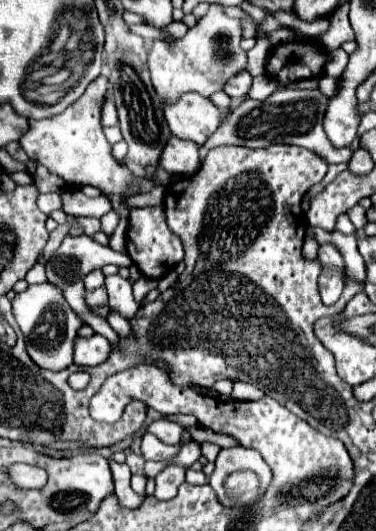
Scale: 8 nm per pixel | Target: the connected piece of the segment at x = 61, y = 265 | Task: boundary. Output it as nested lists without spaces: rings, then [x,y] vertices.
[[[67,236],[63,240],[63,244],[57,248],[55,256],[47,262],[47,280],[53,282],[55,286],[61,286],[65,300],[69,302],[69,306],[73,306],[73,310],[77,310],[81,314],[81,318],[85,318],[85,324],[89,324],[97,334],[105,336],[113,346],[119,346],[119,336],[113,332],[113,328],[103,320],[93,316],[93,312],[85,306],[85,286],[83,286],[83,276],[95,268],[103,268],[105,264],[115,264],[115,266],[131,266],[131,258],[127,254],[119,254],[115,250],[111,250],[109,246],[101,246],[97,244],[93,238],[89,236]]]

